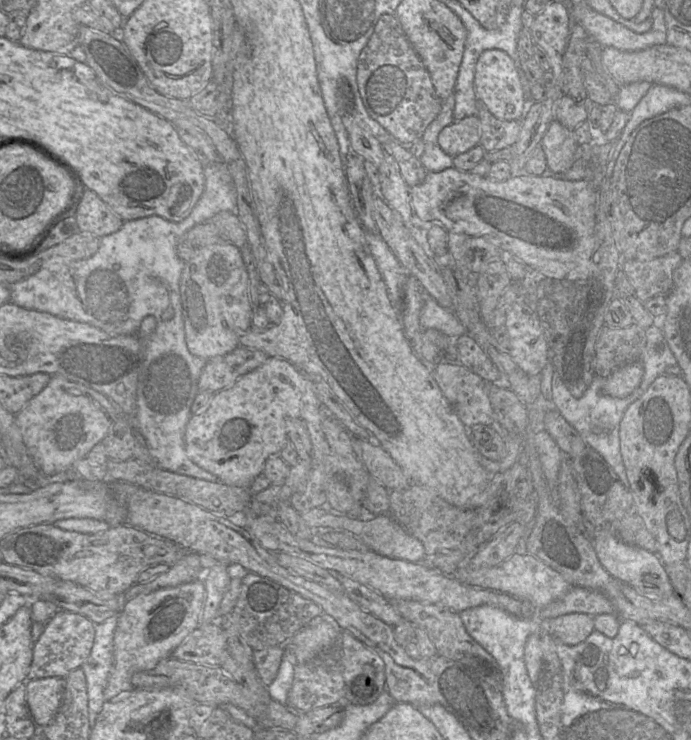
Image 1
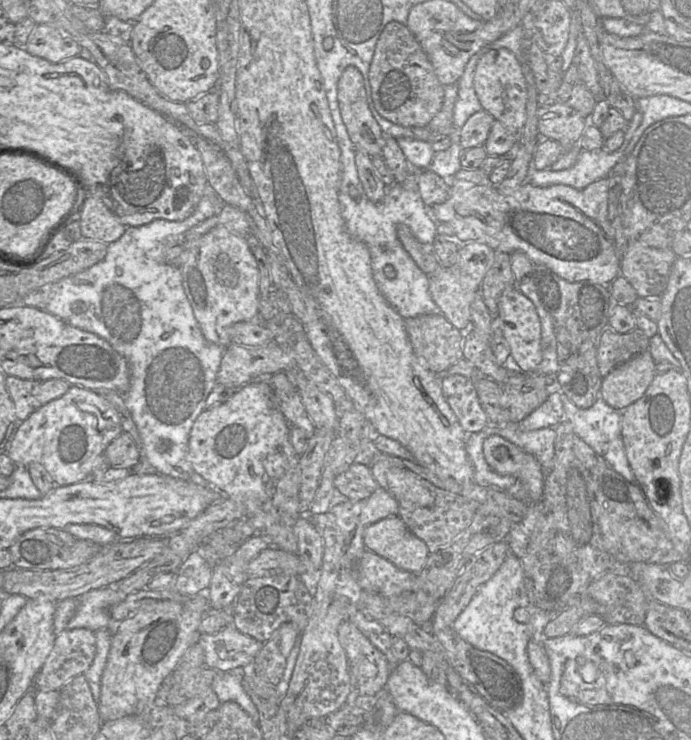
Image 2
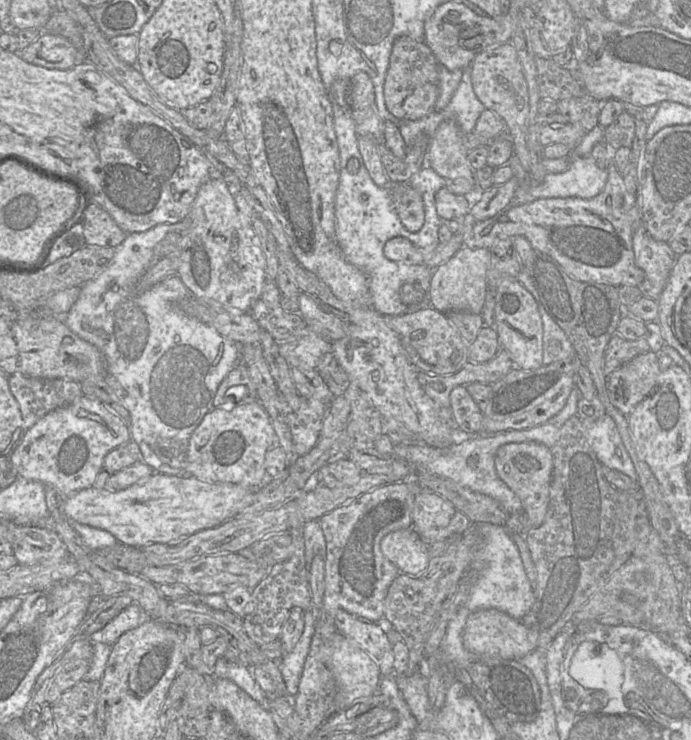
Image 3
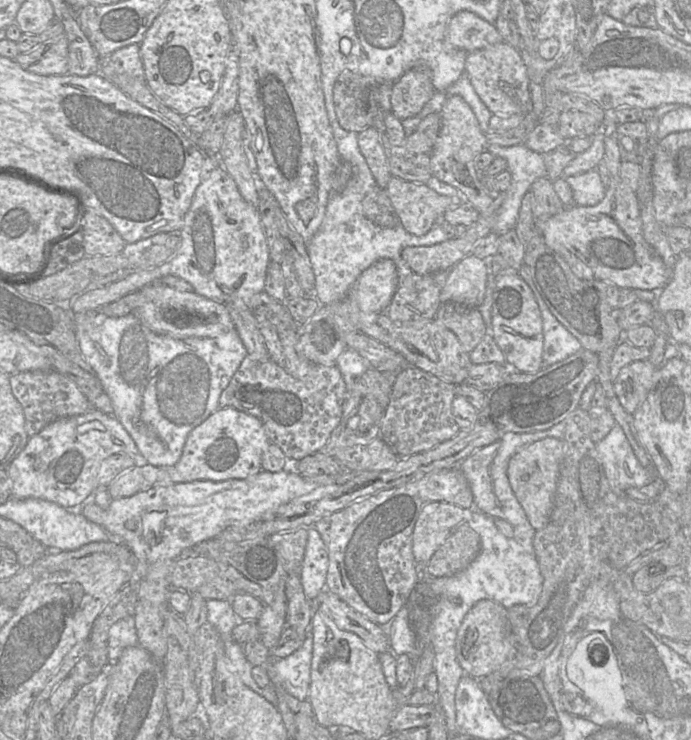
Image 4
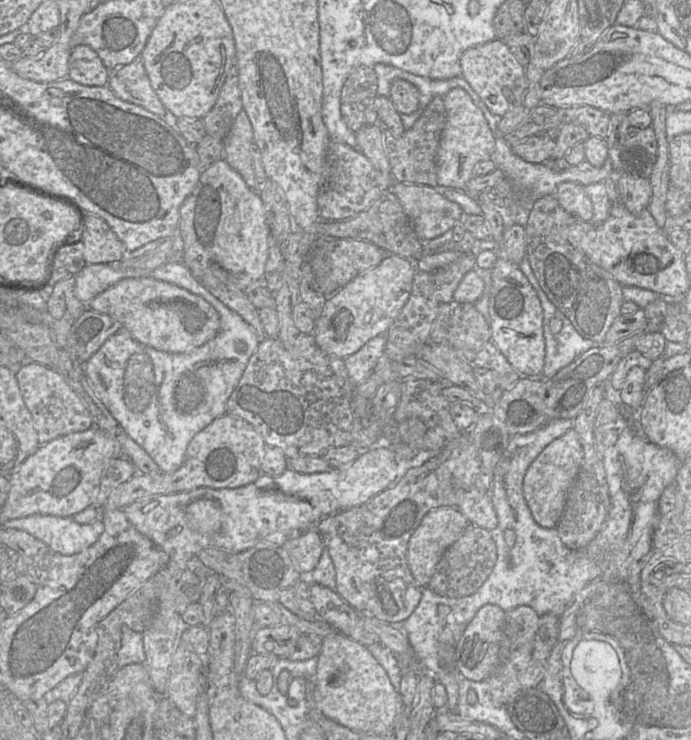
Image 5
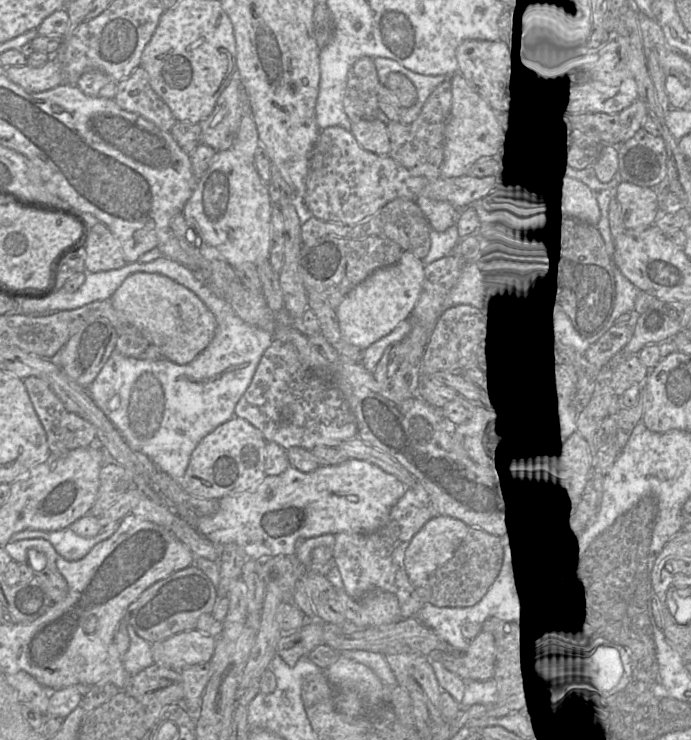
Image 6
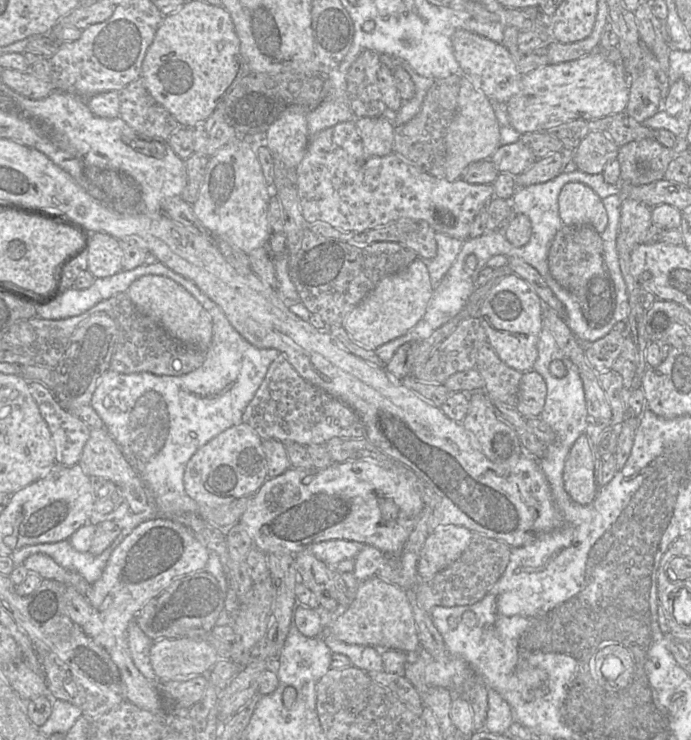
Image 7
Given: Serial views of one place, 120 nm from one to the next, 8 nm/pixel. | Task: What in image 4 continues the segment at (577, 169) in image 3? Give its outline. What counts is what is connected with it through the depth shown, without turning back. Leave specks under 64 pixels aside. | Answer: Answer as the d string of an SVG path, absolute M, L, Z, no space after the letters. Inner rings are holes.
M597 170L565 178L571 186L575 205L595 206L605 196L606 189Z

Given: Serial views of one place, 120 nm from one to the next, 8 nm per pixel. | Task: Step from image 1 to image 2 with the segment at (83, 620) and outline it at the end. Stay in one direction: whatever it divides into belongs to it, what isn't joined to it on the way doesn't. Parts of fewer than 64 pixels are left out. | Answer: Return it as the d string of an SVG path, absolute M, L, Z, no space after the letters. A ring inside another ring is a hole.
M86 628L64 629L34 679L35 690L57 690L73 677L84 674L96 652L95 633Z

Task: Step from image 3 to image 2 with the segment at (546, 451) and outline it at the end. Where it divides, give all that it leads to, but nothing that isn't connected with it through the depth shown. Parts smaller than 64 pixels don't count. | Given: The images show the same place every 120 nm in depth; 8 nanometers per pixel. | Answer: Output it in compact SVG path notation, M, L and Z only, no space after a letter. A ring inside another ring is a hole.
M498 435L485 439L483 454L487 464L495 472L517 478L531 502L542 501L546 475L532 454Z

